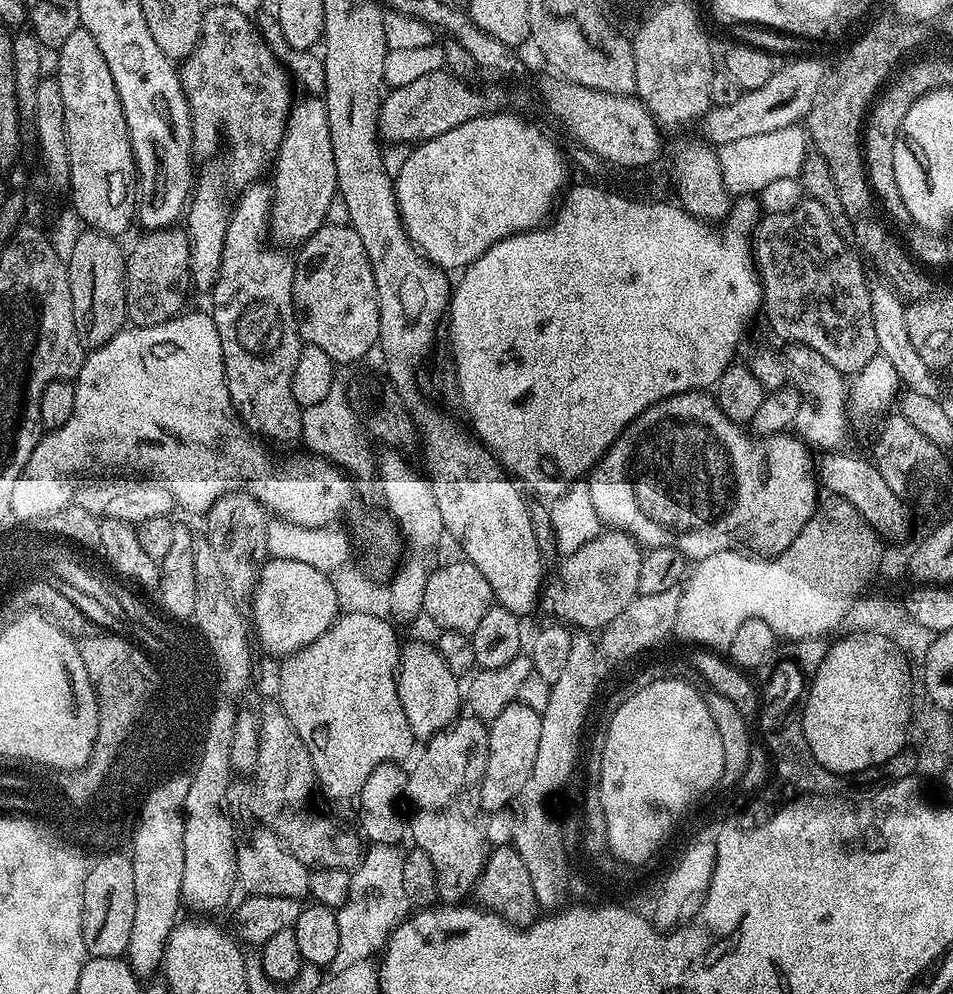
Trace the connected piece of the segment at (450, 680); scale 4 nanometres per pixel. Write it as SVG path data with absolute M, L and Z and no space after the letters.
M412 640L405 643L400 650L400 667L396 669L396 689L402 710L406 714L406 722L410 722L410 730L417 741L427 742L434 734L441 732L446 726L455 722L462 712L462 684L452 673L450 666L442 662L435 647L424 640Z

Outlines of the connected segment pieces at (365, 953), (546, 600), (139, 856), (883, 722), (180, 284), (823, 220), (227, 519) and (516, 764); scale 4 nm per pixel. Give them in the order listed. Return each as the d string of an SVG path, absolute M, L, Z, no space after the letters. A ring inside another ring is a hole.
M394 844L367 845L359 864L351 873L346 902L336 909L338 918L338 955L330 968L333 973L371 961L388 943L392 931L410 915L410 901L402 883L404 852Z
M615 530L601 531L586 546L574 550L574 554L563 557L559 562L560 569L556 572L556 577L547 581L546 587L542 592L543 607L548 607L553 612L555 619L565 622L576 630L603 630L638 594L638 570L642 570L642 558L644 552L641 545L637 544L636 539L628 536L625 532Z
M185 774L160 788L148 800L143 823L136 837L136 887L137 904L134 905L134 927L130 930L130 946L126 959L137 977L152 978L161 971L168 936L178 923L176 915L182 912L182 834L184 818L177 815L176 808L184 807L186 790L190 790L191 775Z
M854 632L841 636L841 640L836 645L833 643L824 655L824 661L809 683L808 695L802 701L804 733L814 758L818 758L826 770L841 774L864 774L887 764L894 754L905 751L909 743L909 725L914 711L912 676L908 673L909 657L905 649L878 634Z
M183 227L150 230L127 253L124 293L128 319L137 328L158 326L185 311L192 288L192 263L188 234Z
M811 198L803 199L790 211L763 215L754 230L753 260L763 286L764 318L773 332L789 343L809 346L845 376L855 376L879 355L872 320L871 285L866 280L861 257L848 248L832 218L825 205Z
M235 490L227 492L225 496L218 498L218 502L214 502L214 506L210 506L206 520L206 539L210 550L214 550L222 575L226 577L230 594L237 602L251 601L252 589L256 586L261 567L268 556L266 534L270 530L269 513L249 492Z
M517 702L506 706L498 718L488 724L488 757L482 778L480 807L492 814L519 797L534 770L534 758L538 758L538 741L542 735L542 718L537 709Z

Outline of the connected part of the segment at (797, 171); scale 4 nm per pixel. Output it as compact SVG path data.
M791 124L758 138L742 138L739 142L719 145L718 155L724 184L733 197L739 198L759 194L770 182L780 178L799 177L810 156L810 141L807 131L800 124Z

